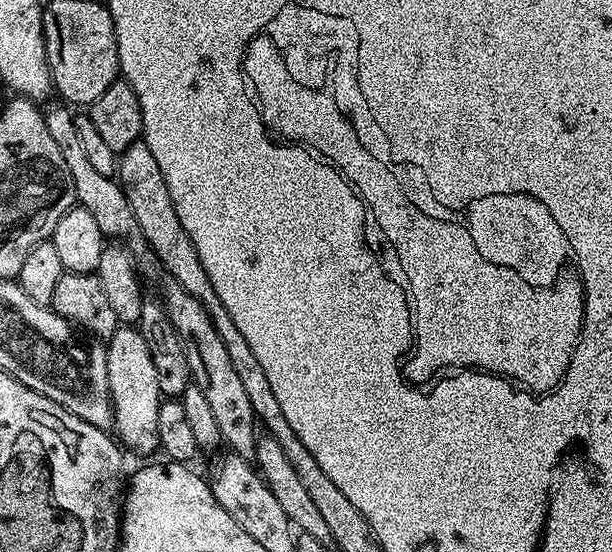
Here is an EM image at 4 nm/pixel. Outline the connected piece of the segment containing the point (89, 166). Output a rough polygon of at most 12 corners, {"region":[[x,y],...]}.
{"region":[[66,104],[45,107],[77,205],[143,271],[160,263],[114,178],[96,172]]}

